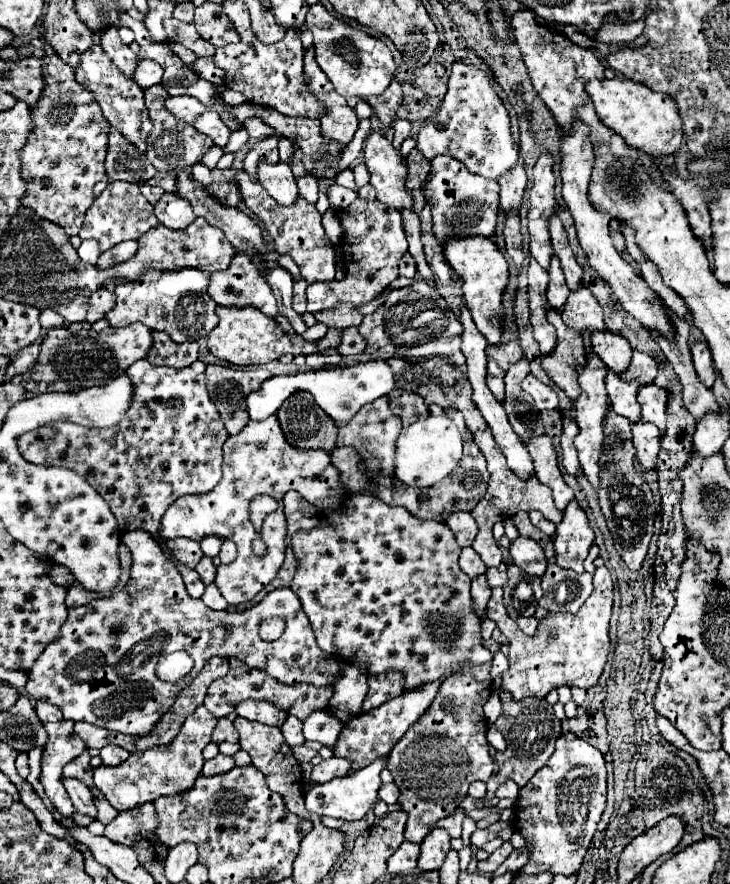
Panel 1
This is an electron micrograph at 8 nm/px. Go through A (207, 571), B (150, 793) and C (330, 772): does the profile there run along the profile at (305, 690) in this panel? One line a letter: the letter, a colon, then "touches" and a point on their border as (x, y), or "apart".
A: apart
B: touches (211, 711)
C: apart

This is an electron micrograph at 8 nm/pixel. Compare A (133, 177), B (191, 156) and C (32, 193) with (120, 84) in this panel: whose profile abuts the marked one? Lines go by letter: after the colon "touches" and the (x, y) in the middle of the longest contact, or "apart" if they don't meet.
A: touches (126, 140)
B: touches (149, 119)
C: touches (93, 98)

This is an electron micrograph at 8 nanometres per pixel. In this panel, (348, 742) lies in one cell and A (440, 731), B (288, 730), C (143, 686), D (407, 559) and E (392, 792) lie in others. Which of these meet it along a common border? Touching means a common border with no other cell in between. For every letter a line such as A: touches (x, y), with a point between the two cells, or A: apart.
A: touches (418, 721)
B: apart
C: touches (353, 718)
D: touches (423, 683)
E: apart

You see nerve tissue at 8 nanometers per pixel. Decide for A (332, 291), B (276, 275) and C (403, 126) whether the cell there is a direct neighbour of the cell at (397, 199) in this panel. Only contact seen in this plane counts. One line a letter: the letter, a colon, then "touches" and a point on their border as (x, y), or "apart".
A: touches (387, 204)
B: apart
C: touches (394, 147)

